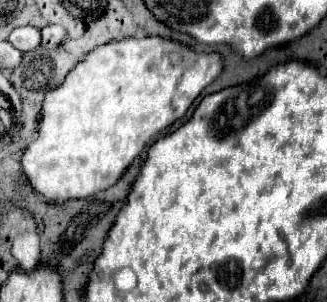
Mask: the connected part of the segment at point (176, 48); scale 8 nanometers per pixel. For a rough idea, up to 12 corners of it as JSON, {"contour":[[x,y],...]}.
{"contour":[[92,50],[46,94],[26,180],[50,202],[122,178],[220,52]]}

